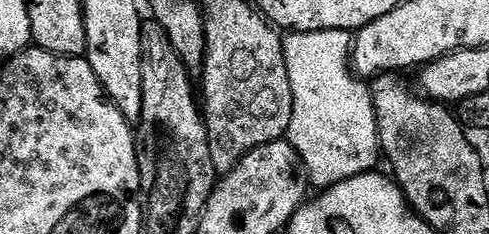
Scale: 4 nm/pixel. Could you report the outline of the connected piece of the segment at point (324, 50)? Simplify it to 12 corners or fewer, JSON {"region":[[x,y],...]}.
{"region":[[349,31],[282,40],[285,138],[325,189],[375,170],[378,122]]}

